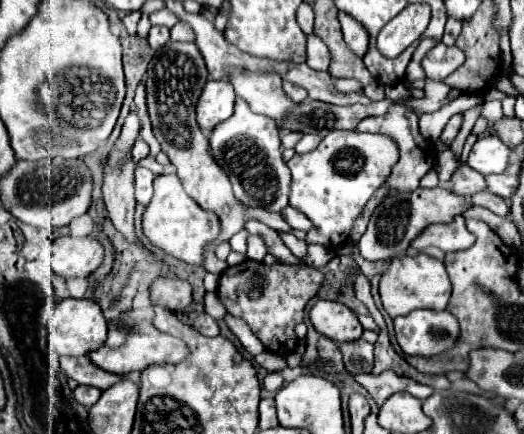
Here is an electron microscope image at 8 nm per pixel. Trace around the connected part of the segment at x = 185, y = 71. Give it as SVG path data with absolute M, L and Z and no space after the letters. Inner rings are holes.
M169 42L169 44L165 44L165 48L157 50L153 60L149 62L145 86L147 86L147 108L149 108L149 118L153 122L153 134L159 140L163 152L169 156L171 164L177 168L177 176L181 178L185 192L193 200L197 200L197 204L201 208L213 212L219 218L221 234L215 242L211 242L207 246L205 260L203 260L203 268L207 272L219 274L219 272L223 272L223 262L217 262L215 248L221 242L227 242L233 234L237 234L248 220L259 220L278 232L290 233L292 228L280 214L261 210L261 208L243 206L233 196L229 178L215 164L215 160L209 152L209 142L203 136L203 132L199 130L197 120L195 120L195 104L199 100L201 88L205 86L205 80L207 80L207 68L197 52L197 46Z

